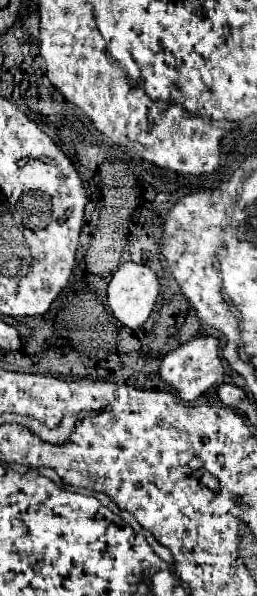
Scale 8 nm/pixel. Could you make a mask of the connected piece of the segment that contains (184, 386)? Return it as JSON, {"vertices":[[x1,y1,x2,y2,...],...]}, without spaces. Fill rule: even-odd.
{"vertices":[[194,337,186,343,182,343,178,349,170,351,162,365,160,365,160,377,162,381,170,383,172,389,178,391,180,399,184,401,194,401,198,399,202,393,206,393,210,387,218,385,224,377,224,367,222,367,222,359,220,359,220,339,216,337]]}

